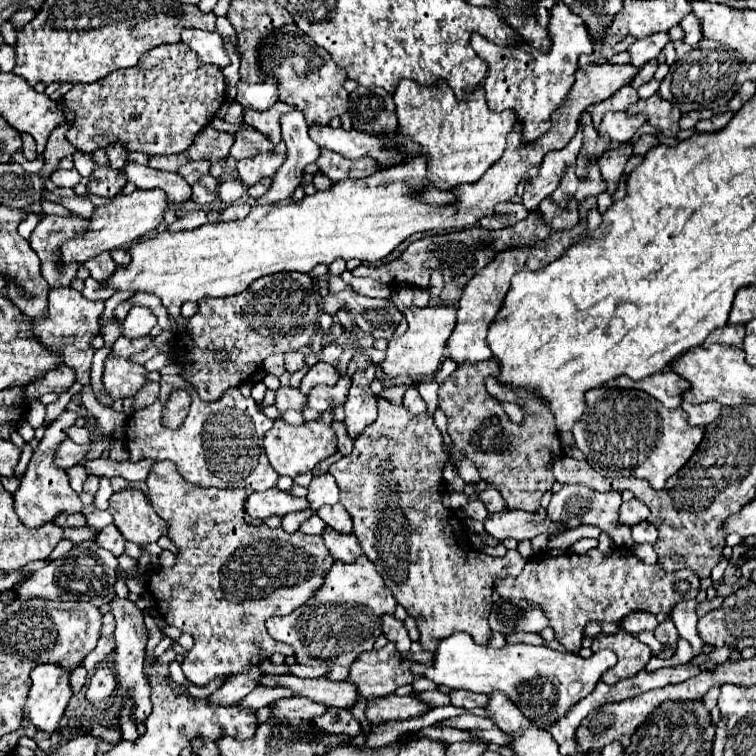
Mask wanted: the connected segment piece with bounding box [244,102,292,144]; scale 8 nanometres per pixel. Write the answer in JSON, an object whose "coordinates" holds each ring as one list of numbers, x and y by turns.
{"coordinates":[[276,102,270,110,266,112,256,112,256,110,244,110,244,122,254,126,258,132,270,136,272,144,280,142,280,114,292,110,284,102]]}

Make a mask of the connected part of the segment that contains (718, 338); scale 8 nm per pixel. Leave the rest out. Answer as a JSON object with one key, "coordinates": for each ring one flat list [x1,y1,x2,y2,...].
{"coordinates":[[724,326,720,330,716,330,714,334,710,334,710,338,706,340,706,346,720,342,720,344,734,344,734,346,742,346,742,338,744,338,744,326]]}

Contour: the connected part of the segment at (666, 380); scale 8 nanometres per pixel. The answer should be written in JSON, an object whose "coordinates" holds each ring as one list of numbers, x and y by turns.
{"coordinates":[[662,370,658,374,650,374,644,380,630,380,626,376,614,378,608,382,612,388,638,388,650,396,654,396,658,402,662,402,666,408,678,408,682,404,682,392,688,388,688,382,680,378,672,370]]}

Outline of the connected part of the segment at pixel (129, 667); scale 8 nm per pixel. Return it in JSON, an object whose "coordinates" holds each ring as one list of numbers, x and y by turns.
{"coordinates":[[114,598,110,602,112,614,116,618,116,630,114,630,114,640,116,640,116,656,114,656,114,666,118,672,118,686,120,690,132,690,130,694,134,696,134,718,138,722,144,722,146,716,152,710,150,702,150,686,144,676,144,648,146,648,146,628,142,620,142,612,126,598]]}

